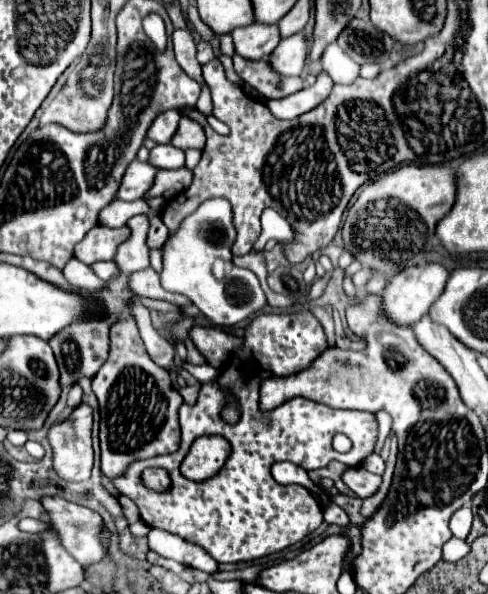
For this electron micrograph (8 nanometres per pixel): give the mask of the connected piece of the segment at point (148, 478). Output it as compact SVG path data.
M148 470L144 472L144 482L150 486L150 488L156 488L156 490L164 490L168 488L168 474L164 470Z

